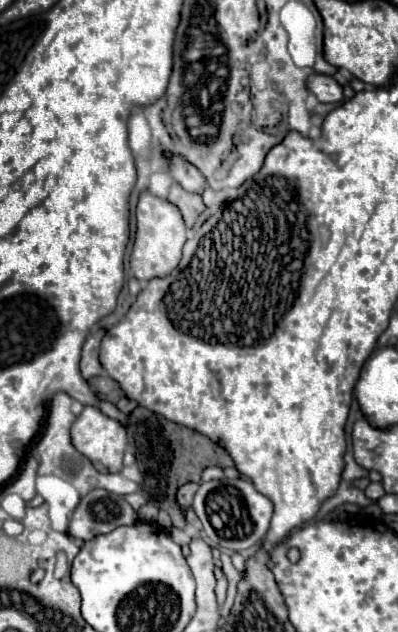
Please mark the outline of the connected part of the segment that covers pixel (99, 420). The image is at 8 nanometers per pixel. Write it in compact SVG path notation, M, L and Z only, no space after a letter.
M85 407L71 427L73 447L85 455L99 473L119 473L123 469L123 453L127 447L127 431L115 419L103 415L97 407Z

